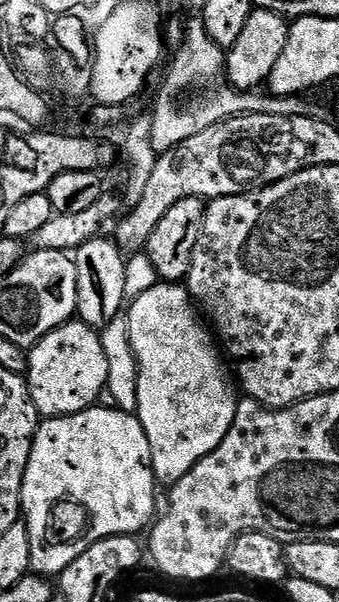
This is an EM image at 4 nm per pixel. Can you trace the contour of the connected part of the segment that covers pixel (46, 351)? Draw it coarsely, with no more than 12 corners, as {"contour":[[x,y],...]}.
{"contour":[[63,323],[30,348],[40,416],[100,402],[109,361],[100,332]]}

